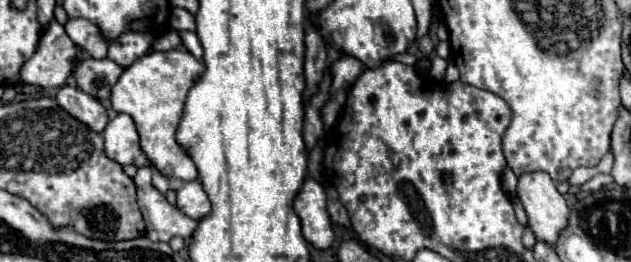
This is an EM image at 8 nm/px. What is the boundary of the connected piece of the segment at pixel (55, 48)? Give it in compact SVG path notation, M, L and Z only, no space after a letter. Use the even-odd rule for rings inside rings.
M52 21L52 27L48 31L42 31L40 45L36 53L22 65L20 69L20 83L22 85L34 85L34 87L62 87L66 79L72 75L72 63L76 61L76 45L68 39L64 27L56 21Z

